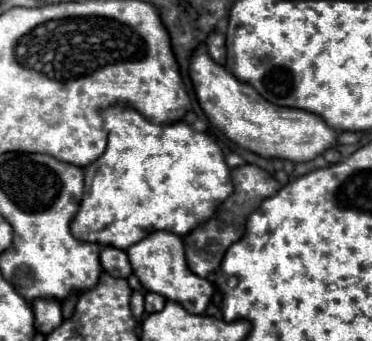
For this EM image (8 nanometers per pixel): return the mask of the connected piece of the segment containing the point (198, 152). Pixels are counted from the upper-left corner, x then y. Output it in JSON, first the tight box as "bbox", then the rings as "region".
{"bbox":[72,106,234,250],"region":[[[124,106],[108,108],[104,112],[104,120],[108,130],[108,146],[106,152],[84,170],[84,198],[72,222],[72,234],[76,240],[126,250],[156,230],[168,230],[182,236],[212,218],[216,206],[232,194],[234,186],[230,182],[230,168],[224,162],[224,152],[208,134],[194,132],[186,122],[164,126],[152,124],[140,112]]]}

